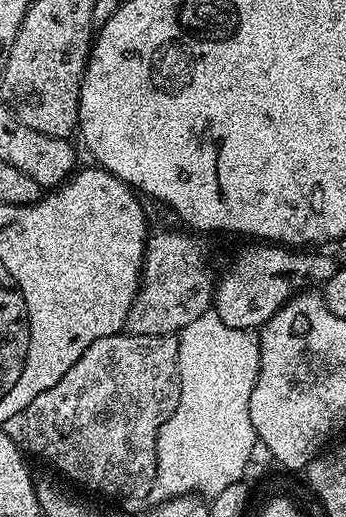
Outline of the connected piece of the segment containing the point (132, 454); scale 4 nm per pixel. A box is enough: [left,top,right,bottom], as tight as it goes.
[22,332,180,498]

